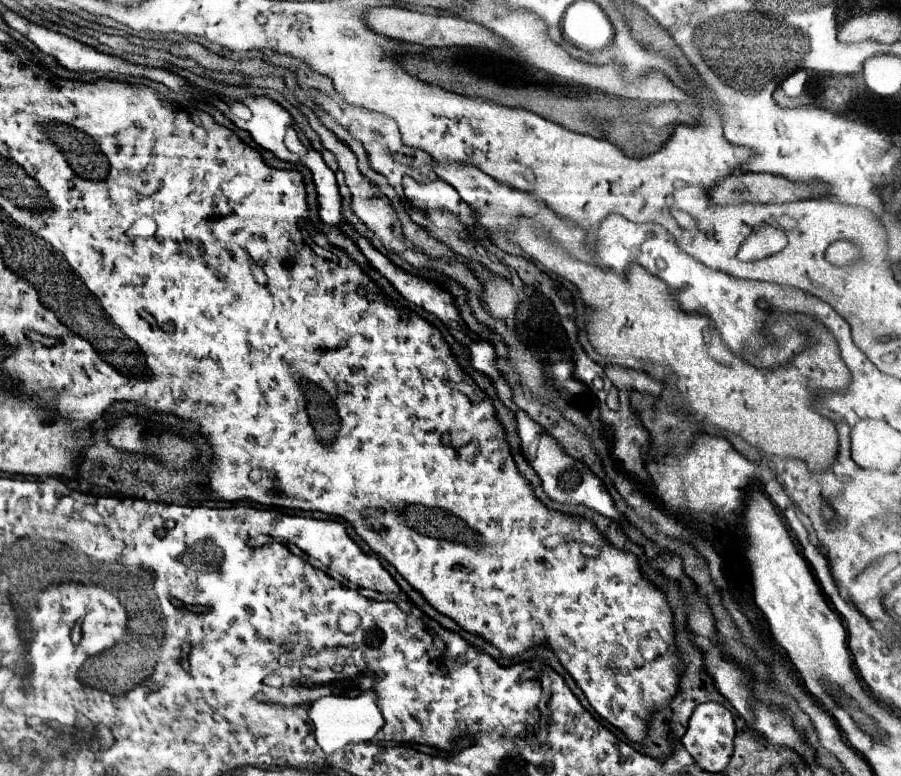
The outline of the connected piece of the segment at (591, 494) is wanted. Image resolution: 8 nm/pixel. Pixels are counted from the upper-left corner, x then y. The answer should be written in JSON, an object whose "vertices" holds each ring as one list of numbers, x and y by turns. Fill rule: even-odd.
{"vertices":[[494,378,494,382,498,384,498,386,496,386,496,396,498,396,498,398,506,404,506,408,512,410,512,414,516,416,516,434,518,434,520,444,522,444,522,448,524,448,522,454,526,456,526,450,528,450,528,446,530,446,532,442,536,442,536,446,538,446,534,458,530,458,528,462,530,462,530,466,534,468,534,472,540,476,540,482,542,482,542,488,544,488,546,496,548,496,550,500,562,502,562,504,582,504,582,506,592,508,592,510,596,510,598,514,602,514,602,516,606,516,606,518,610,518,610,520,616,520,616,522,622,526,622,514,616,510,614,500,612,500,612,496,604,490,600,478,596,478,588,468,584,468,584,464,578,464,578,462,572,460,568,454,564,454,562,448,558,446,558,442,552,440,552,438,542,430,540,424,536,424,534,420,530,420,524,410,516,408,516,404,510,400,512,392,510,392,508,384,504,382,504,378,500,378,500,380]]}

